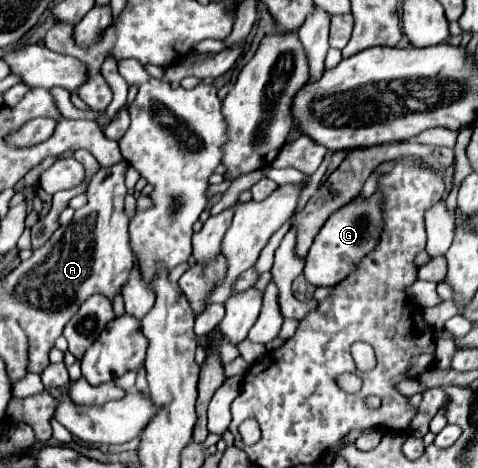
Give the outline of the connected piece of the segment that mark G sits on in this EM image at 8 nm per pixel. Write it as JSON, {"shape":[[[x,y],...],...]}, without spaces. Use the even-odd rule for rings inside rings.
{"shape":[[[372,195],[364,201],[350,201],[346,207],[338,209],[318,231],[314,243],[306,255],[304,277],[314,287],[334,287],[344,281],[346,275],[354,271],[358,261],[370,253],[376,243],[378,235],[382,233],[382,215],[380,215],[380,197]]]}

